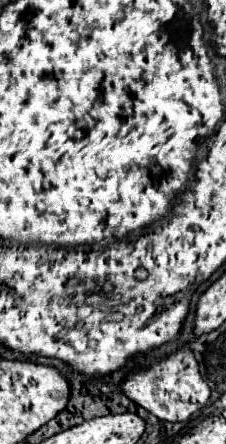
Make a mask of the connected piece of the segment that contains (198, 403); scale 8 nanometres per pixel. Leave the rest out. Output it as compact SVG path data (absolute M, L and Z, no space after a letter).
M188 348L174 352L172 356L152 364L150 368L142 366L138 372L126 378L122 388L124 388L124 394L130 396L136 404L144 406L156 418L168 420L168 422L186 422L194 412L204 408L210 400L210 386L204 382L198 362Z

